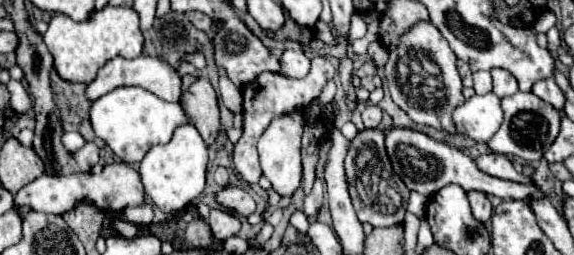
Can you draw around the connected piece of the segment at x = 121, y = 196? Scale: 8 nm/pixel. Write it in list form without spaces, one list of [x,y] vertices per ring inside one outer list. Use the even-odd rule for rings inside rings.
[[[114,163],[114,165],[104,167],[100,175],[84,175],[84,173],[76,173],[68,177],[66,175],[60,175],[60,177],[42,175],[16,193],[18,207],[30,207],[32,211],[54,213],[54,215],[62,215],[70,211],[82,199],[88,199],[102,211],[122,211],[126,205],[144,203],[144,187],[142,187],[138,171],[134,171],[126,163]]]

